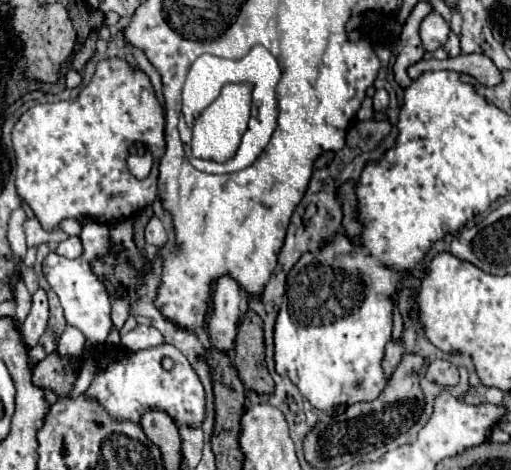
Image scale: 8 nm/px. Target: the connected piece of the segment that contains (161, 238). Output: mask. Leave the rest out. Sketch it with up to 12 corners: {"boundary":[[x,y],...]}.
{"boundary":[[158,217],[146,227],[146,241],[166,245],[168,233]]}

